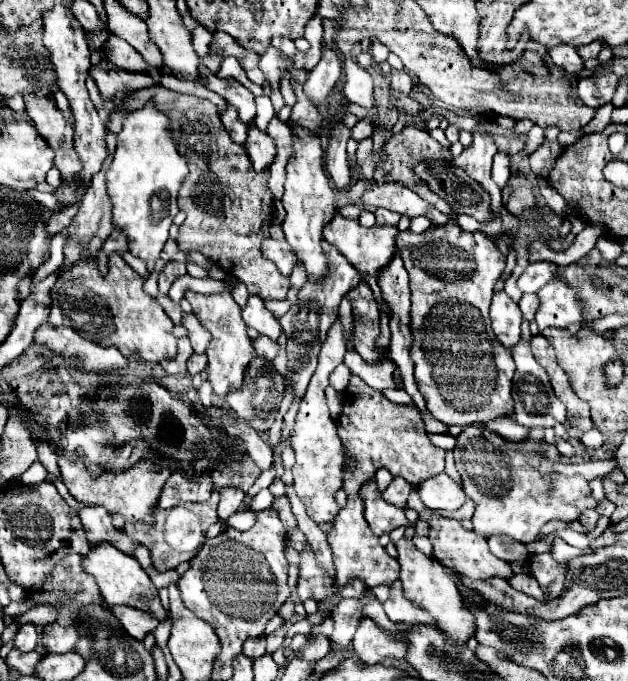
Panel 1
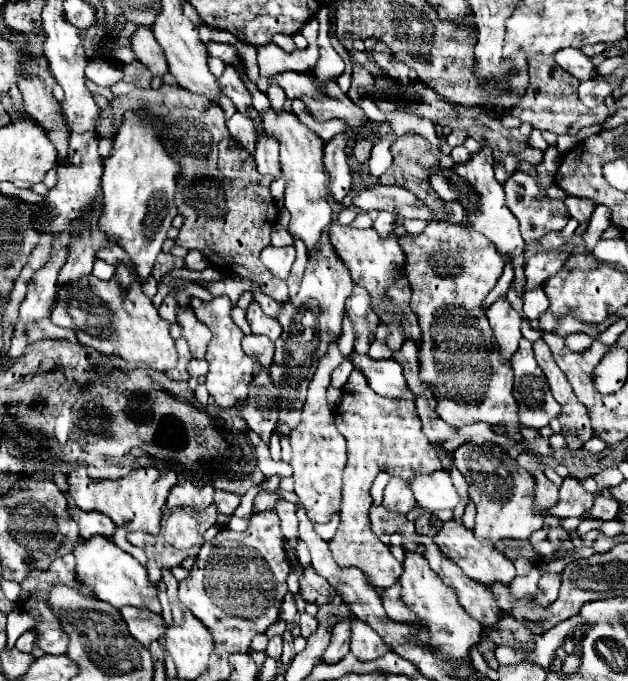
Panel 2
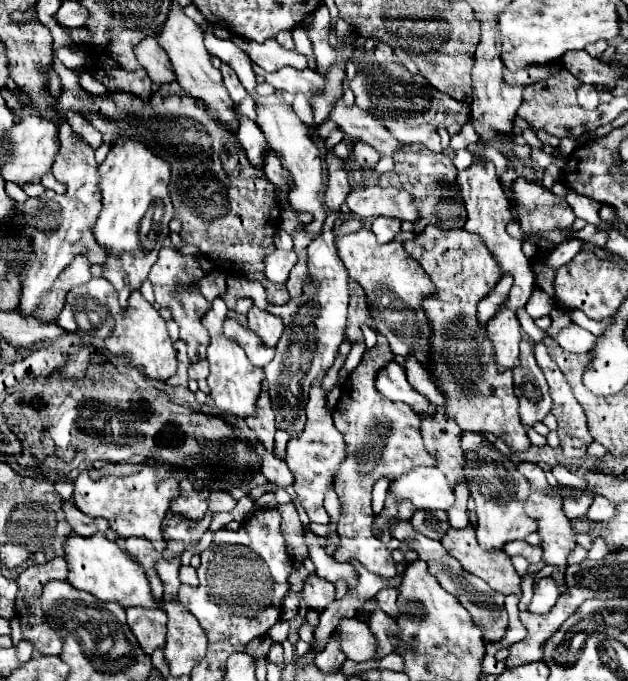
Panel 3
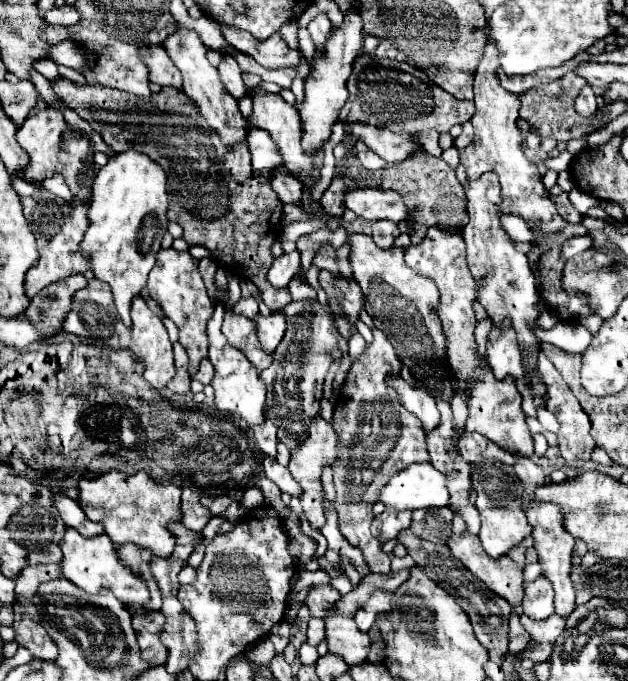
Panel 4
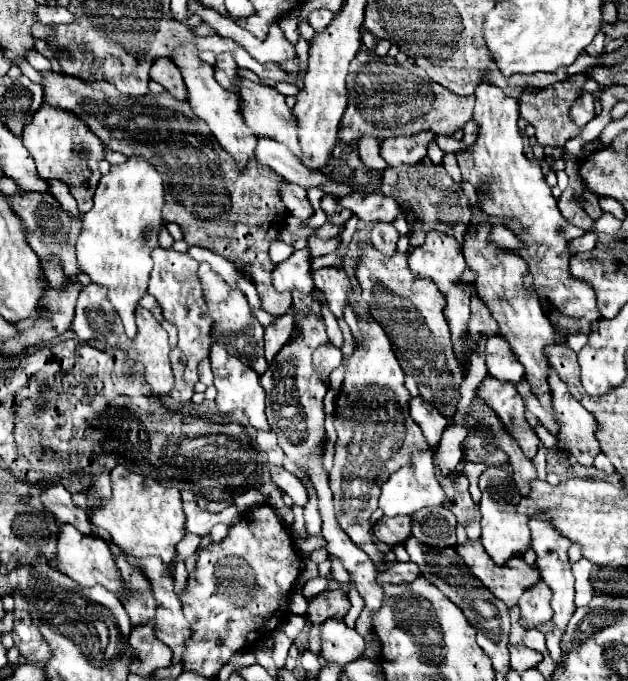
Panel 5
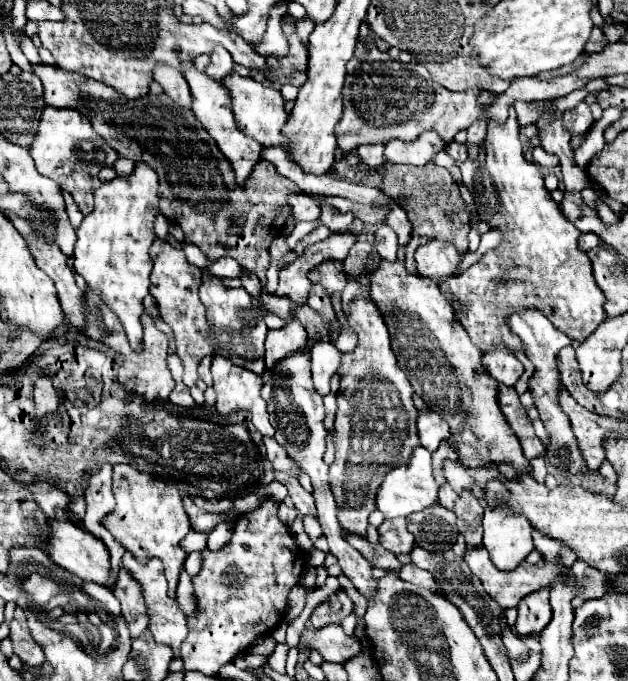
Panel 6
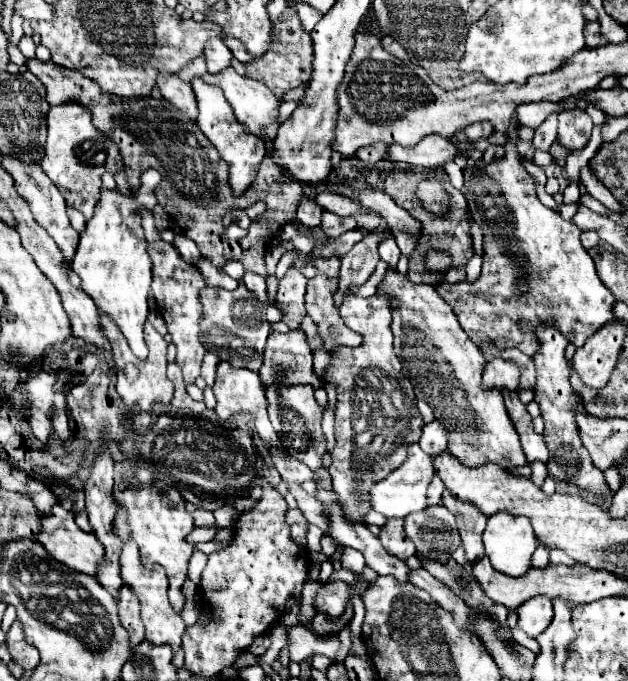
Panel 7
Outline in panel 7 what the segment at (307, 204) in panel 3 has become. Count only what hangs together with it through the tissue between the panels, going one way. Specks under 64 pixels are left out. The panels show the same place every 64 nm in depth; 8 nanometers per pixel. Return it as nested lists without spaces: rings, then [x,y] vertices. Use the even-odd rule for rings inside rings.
[[[228,68],[228,72],[220,72],[220,76],[204,74],[204,80],[210,84],[216,84],[222,88],[226,100],[230,102],[236,120],[254,136],[260,136],[266,144],[272,144],[276,138],[276,132],[280,128],[280,98],[274,96],[274,92],[268,92],[268,88],[262,82],[250,80],[248,76],[240,76],[234,68]]]

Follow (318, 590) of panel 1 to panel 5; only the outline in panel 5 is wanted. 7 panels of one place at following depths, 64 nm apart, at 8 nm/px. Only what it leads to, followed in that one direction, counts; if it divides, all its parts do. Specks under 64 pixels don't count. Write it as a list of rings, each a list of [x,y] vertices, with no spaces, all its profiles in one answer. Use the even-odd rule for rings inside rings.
[[[324,590],[308,600],[308,620],[324,622],[328,618],[344,618],[348,608],[348,596],[342,590]]]

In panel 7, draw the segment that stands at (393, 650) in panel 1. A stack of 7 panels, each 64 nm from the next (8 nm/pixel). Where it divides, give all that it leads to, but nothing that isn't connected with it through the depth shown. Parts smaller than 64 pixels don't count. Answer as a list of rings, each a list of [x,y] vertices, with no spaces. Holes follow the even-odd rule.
[[[302,624],[288,630],[288,640],[290,640],[290,658],[296,662],[312,658],[314,654],[324,654],[330,660],[334,660],[340,646],[336,632],[330,632],[326,636],[316,636],[310,628]]]

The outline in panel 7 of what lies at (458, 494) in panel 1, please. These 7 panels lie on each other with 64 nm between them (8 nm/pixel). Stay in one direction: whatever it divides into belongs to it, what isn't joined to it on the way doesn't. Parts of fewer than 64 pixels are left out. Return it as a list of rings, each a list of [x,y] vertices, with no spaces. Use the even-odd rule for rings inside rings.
[[[410,444],[408,446],[408,458],[406,462],[396,468],[394,472],[390,472],[384,480],[376,482],[370,488],[370,502],[372,508],[380,514],[384,514],[386,518],[404,518],[412,512],[420,512],[426,508],[426,492],[428,486],[432,482],[432,474],[434,474],[434,466],[432,466],[432,458],[418,446],[418,444]],[[392,486],[392,488],[390,488]]]

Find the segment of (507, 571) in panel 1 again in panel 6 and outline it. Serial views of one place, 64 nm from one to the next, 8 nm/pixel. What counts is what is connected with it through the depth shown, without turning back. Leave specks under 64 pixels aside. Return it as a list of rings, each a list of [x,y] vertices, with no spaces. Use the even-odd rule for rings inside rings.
[[[480,546],[466,548],[464,562],[470,566],[472,574],[480,578],[480,582],[482,582],[486,594],[488,594],[490,598],[494,598],[494,600],[496,600],[500,606],[504,606],[504,608],[516,606],[522,596],[526,596],[526,594],[530,594],[530,592],[536,592],[538,588],[548,588],[550,580],[558,574],[556,568],[552,568],[552,564],[544,564],[544,562],[538,562],[538,564],[522,562],[522,564],[516,566],[514,570],[508,570],[508,572],[498,570],[498,568],[492,564],[492,560],[488,558],[488,552],[486,552],[484,548],[480,548]]]

